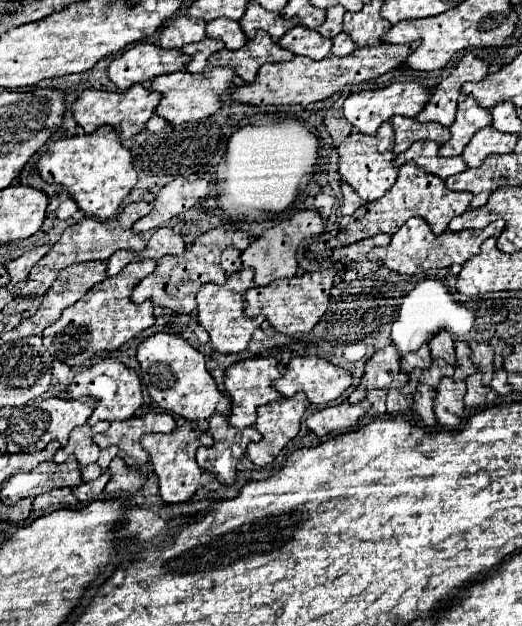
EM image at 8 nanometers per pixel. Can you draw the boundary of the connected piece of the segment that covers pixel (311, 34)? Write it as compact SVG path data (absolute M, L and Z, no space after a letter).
M304 25L290 29L280 41L280 47L290 49L296 55L306 55L310 59L324 59L332 53L332 39L322 37L318 31L312 31Z

